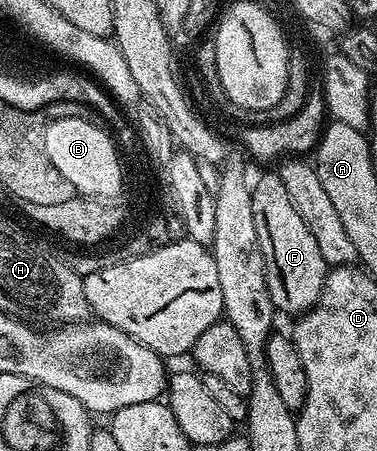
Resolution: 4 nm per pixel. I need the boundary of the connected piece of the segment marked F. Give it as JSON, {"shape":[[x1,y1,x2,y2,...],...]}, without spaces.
{"shape":[[280,174,263,176,257,184,252,184,251,190,251,214,255,216,255,233,263,253,267,293,271,293,271,301,278,312,300,316,317,302,321,286,325,284,325,258,319,253,315,237,311,237,311,229,307,229,303,217,299,217,295,205,291,205,287,185,283,185]]}

